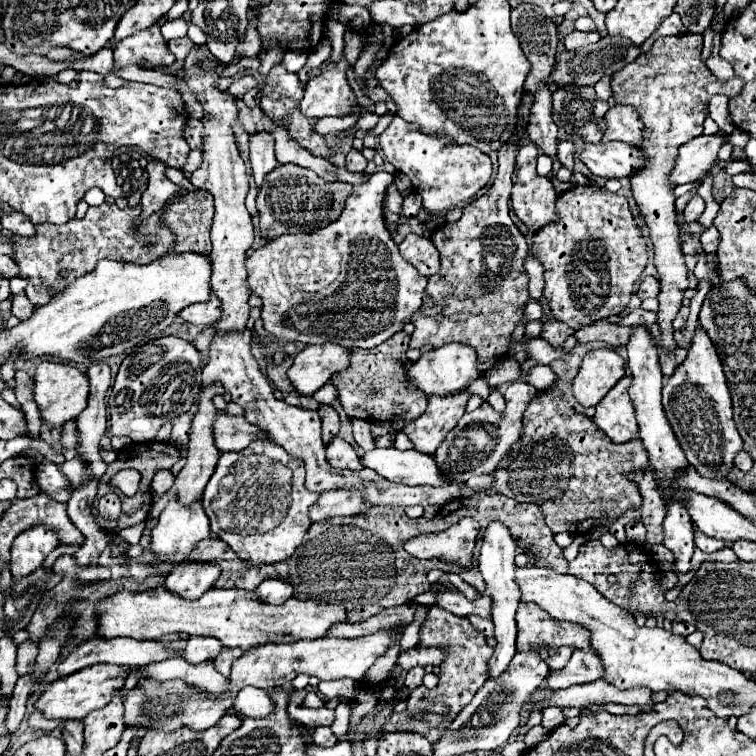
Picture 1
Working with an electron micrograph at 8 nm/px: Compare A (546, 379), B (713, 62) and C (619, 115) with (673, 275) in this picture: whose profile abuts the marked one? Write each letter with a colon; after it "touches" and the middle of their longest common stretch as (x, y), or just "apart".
A: apart
B: touches (715, 75)
C: touches (639, 116)

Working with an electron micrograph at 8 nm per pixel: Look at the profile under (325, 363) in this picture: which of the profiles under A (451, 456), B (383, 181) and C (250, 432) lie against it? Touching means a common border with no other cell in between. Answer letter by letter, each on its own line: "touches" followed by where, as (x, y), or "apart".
A: apart
B: touches (328, 342)
C: apart

